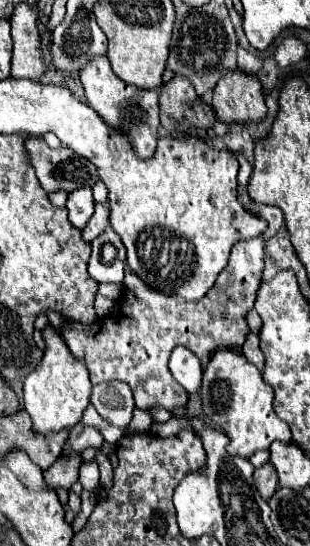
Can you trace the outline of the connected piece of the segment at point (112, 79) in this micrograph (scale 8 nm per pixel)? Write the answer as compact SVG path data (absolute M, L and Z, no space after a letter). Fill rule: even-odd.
M95 57L83 71L81 83L85 89L87 105L115 131L129 137L131 147L139 159L151 159L159 139L159 93L153 89L139 89L123 83L111 69L107 57Z

